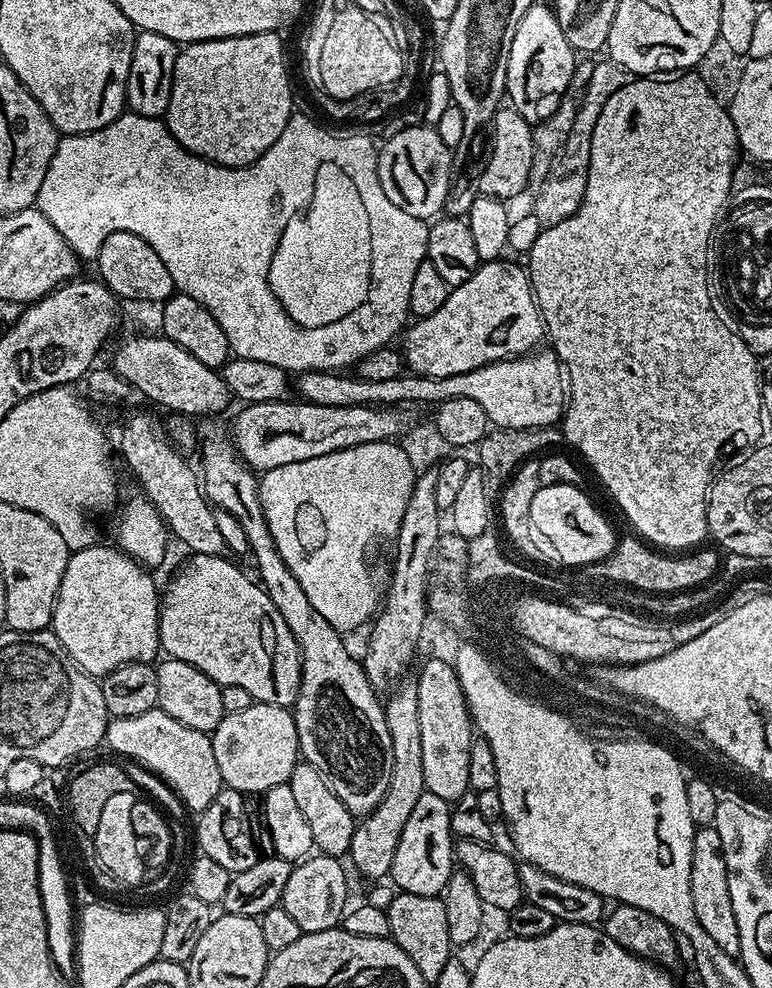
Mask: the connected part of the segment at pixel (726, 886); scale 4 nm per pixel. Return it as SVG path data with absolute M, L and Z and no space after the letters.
M700 826L692 833L692 861L690 862L690 898L692 914L698 918L702 930L714 938L714 943L733 958L740 954L740 935L738 934L738 918L734 914L734 902L730 902L730 882L726 870L726 858L722 854L722 841L718 830L713 826Z

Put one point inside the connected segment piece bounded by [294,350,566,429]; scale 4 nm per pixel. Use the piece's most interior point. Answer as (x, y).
(529, 391)

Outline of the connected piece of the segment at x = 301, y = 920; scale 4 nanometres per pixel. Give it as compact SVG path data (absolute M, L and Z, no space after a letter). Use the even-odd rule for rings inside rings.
M312 854L299 861L293 867L290 878L286 878L286 888L282 890L279 907L284 908L286 914L294 917L294 922L298 922L301 933L330 930L331 928L337 927L343 921L350 901L348 901L348 876L344 873L344 868L340 864L343 863L337 857Z

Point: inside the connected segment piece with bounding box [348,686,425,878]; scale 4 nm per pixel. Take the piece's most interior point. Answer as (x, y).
(374, 845)

